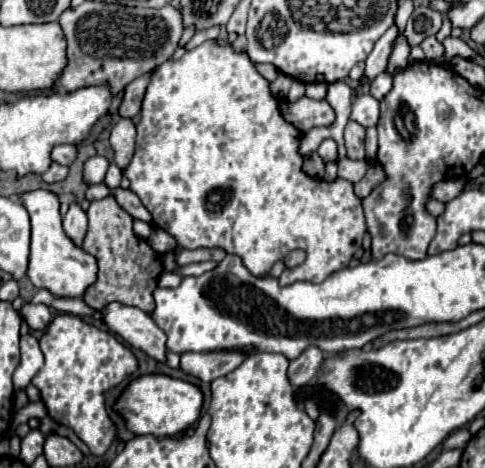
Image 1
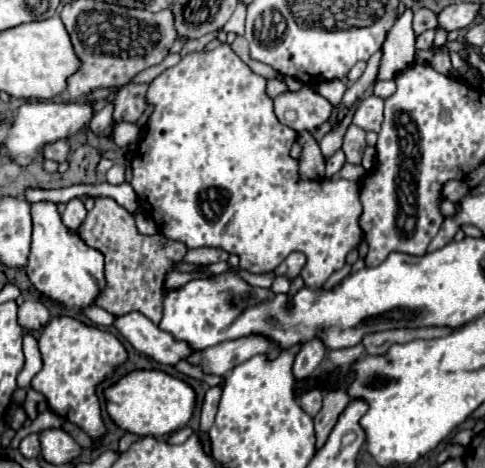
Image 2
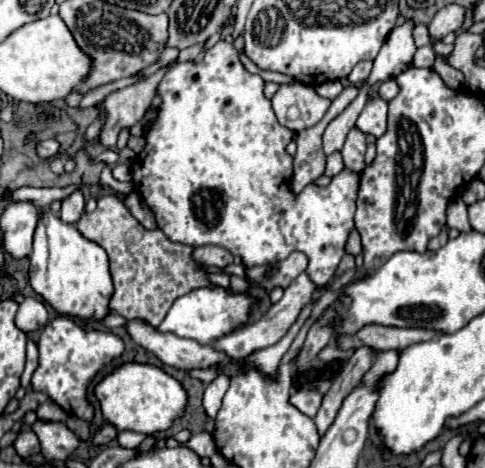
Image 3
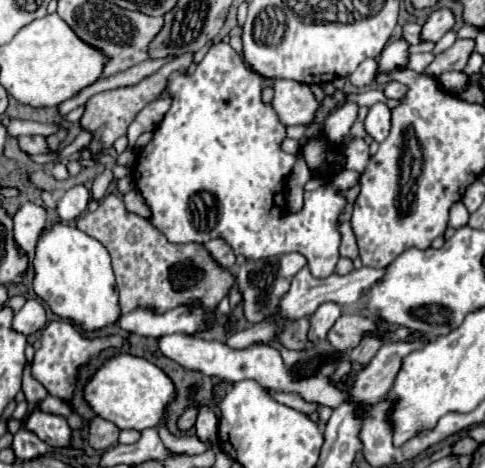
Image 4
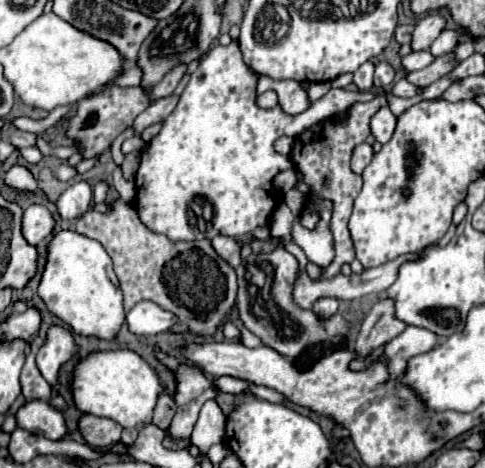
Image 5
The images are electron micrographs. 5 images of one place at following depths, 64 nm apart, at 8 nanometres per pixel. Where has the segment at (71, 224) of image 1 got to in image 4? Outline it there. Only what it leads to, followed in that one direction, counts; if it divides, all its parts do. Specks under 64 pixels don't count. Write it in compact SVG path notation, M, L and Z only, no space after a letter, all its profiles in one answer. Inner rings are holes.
M78 184L74 188L70 188L68 192L64 192L64 196L60 198L58 202L58 216L62 220L76 220L86 208L88 208L88 202L90 202L90 192L84 184Z

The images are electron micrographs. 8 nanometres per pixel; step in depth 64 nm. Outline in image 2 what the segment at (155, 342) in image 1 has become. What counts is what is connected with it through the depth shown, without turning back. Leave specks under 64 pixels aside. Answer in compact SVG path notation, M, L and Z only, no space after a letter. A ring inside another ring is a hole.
M132 312L126 316L118 316L114 326L136 350L160 364L176 366L180 360L188 360L188 356L192 356L192 348L188 348L188 344L172 340L172 334L160 330L144 314Z

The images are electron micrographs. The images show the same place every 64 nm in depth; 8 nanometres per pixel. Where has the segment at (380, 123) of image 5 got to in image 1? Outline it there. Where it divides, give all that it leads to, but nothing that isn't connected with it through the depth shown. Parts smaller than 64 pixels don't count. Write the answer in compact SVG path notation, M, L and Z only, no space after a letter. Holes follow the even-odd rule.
M358 94L352 100L350 120L362 124L364 128L370 128L370 126L378 124L378 118L380 118L380 102L374 96L370 96L370 94Z

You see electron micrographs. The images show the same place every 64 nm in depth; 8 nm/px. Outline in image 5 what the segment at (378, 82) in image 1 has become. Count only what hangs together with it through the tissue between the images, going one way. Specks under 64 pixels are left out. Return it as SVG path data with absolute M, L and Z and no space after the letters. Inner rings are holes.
M398 80L392 90L390 90L394 96L402 96L402 98L414 98L418 92L416 92L416 86L406 82L406 80Z

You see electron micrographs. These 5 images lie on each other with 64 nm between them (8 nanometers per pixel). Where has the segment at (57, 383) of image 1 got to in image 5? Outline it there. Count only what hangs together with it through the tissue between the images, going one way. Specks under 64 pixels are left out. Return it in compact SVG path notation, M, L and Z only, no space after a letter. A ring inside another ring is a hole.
M52 326L48 330L46 344L36 354L38 368L42 376L48 380L48 384L54 384L60 364L70 360L74 356L74 350L76 350L76 344L70 330L60 328L60 326Z

